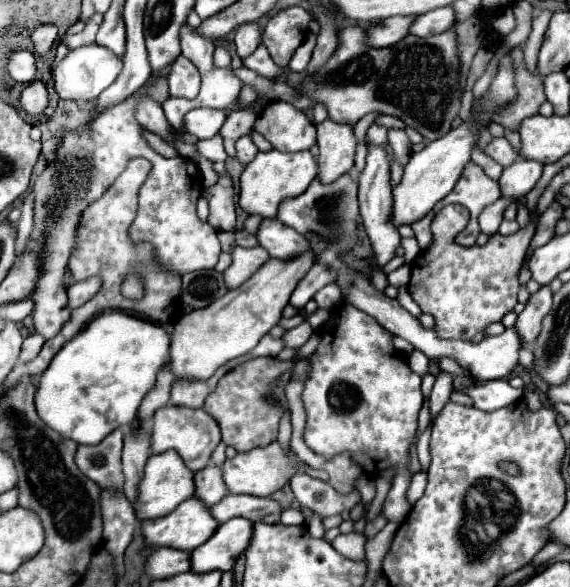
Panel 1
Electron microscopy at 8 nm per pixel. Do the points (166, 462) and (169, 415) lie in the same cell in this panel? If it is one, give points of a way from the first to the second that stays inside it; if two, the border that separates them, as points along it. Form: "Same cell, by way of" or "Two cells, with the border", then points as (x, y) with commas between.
Two cells, with the border (152, 454), (161, 454), (168, 450), (175, 450), (184, 460), (184, 464), (195, 473)

